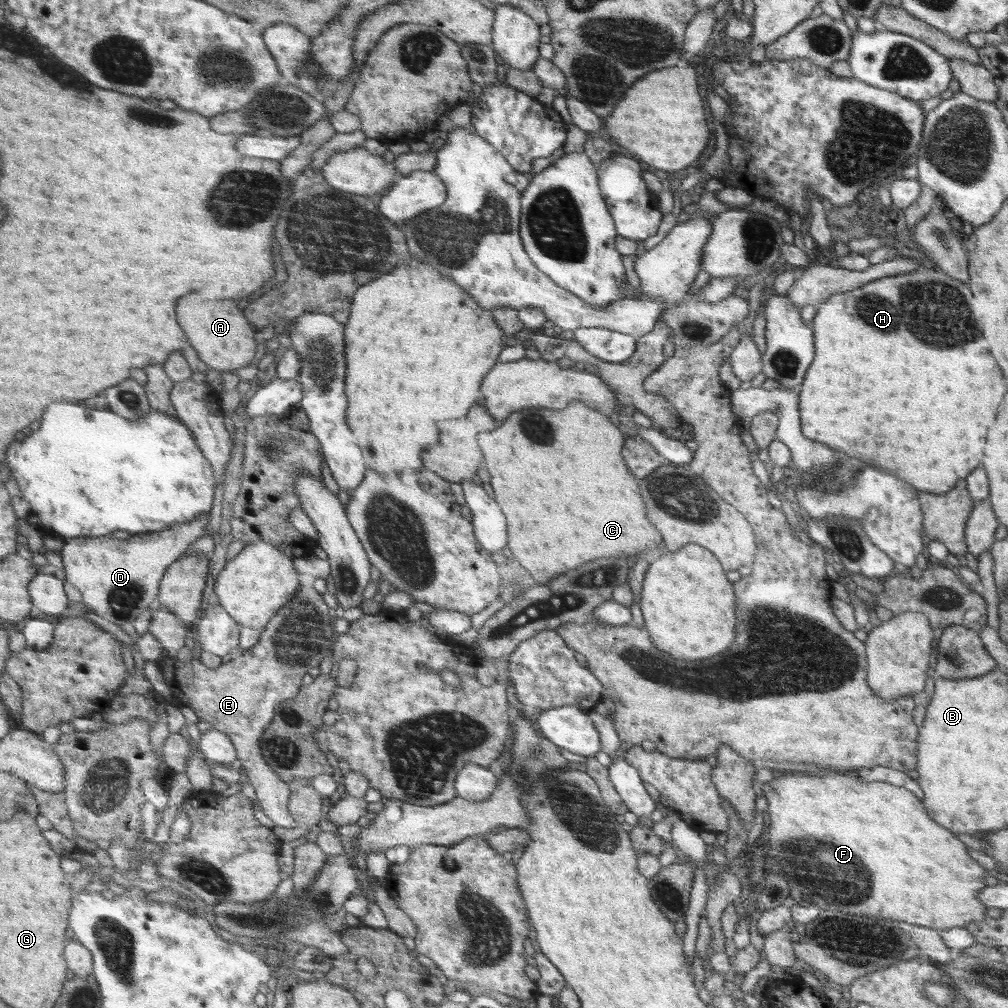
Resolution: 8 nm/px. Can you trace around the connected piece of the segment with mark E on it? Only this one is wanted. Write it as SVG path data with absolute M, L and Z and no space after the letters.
M300 586L296 596L264 626L258 644L239 652L220 669L209 668L198 655L189 664L178 660L173 652L157 661L173 696L190 706L200 720L210 722L235 742L238 765L245 768L264 814L277 826L294 828L297 824L287 807L291 796L288 783L280 779L264 759L261 740L268 725L277 718L278 707L294 698L301 689L302 676L306 676L310 668L318 667L324 658L332 656L336 633L322 596L314 587Z

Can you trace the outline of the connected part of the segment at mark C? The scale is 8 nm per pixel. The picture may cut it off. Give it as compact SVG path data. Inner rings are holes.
M573 401L571 405L562 410L550 410L544 408L532 408L532 409L522 409L519 412L513 413L511 417L509 417L506 421L501 422L501 426L496 428L496 430L492 430L491 432L479 433L477 436L477 446L480 448L479 452L482 454L482 458L484 460L484 467L490 473L490 483L492 484L492 488L494 488L494 494L496 494L496 502L500 502L500 506L504 506L504 514L508 514L508 524L507 524L507 534L510 538L507 544L513 553L513 556L517 559L517 561L530 573L530 576L534 578L537 584L546 584L548 581L554 580L556 577L559 577L560 574L567 573L570 570L576 570L582 565L586 565L588 562L600 560L602 558L624 558L624 556L636 556L636 554L640 554L640 558L645 554L650 554L650 552L654 552L654 550L658 550L658 548L662 548L663 538L656 531L656 528L652 525L652 522L646 518L646 506L644 506L644 502L642 502L642 496L640 496L640 488L638 488L638 482L636 482L636 478L634 478L635 474L632 474L630 468L627 467L626 460L622 456L623 446L624 446L624 436L622 436L622 432L612 424L612 422L608 422L608 418L606 416L602 416L602 412L600 410L595 410L594 408L588 407L586 404L582 402Z

